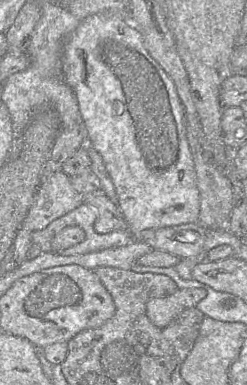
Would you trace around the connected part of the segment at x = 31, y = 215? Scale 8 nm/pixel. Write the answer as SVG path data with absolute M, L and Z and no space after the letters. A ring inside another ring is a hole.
M56 171L40 183L33 204L19 229L31 232L42 230L83 202L83 195L73 187L70 177L63 171Z

